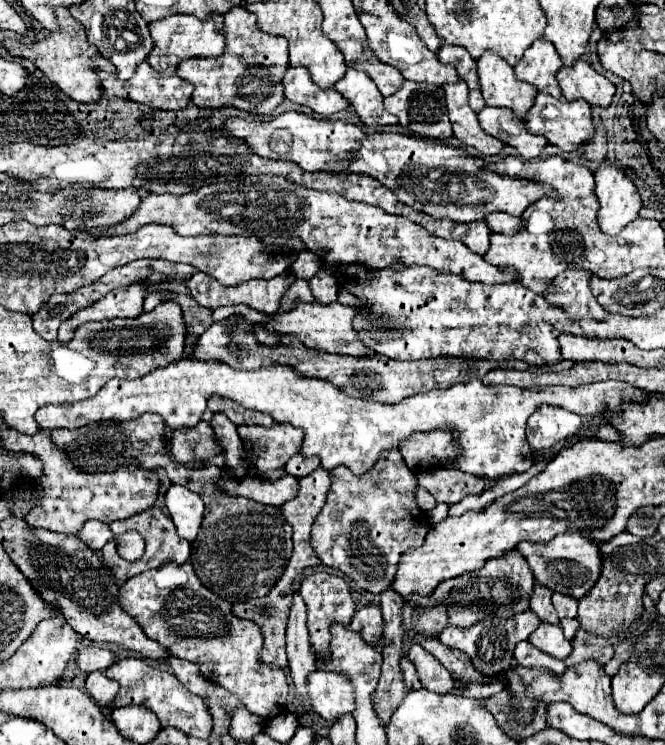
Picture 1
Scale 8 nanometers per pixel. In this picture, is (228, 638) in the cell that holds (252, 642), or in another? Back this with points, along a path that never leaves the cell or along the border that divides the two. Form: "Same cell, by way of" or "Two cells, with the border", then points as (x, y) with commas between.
Same cell, by way of (249, 648)

